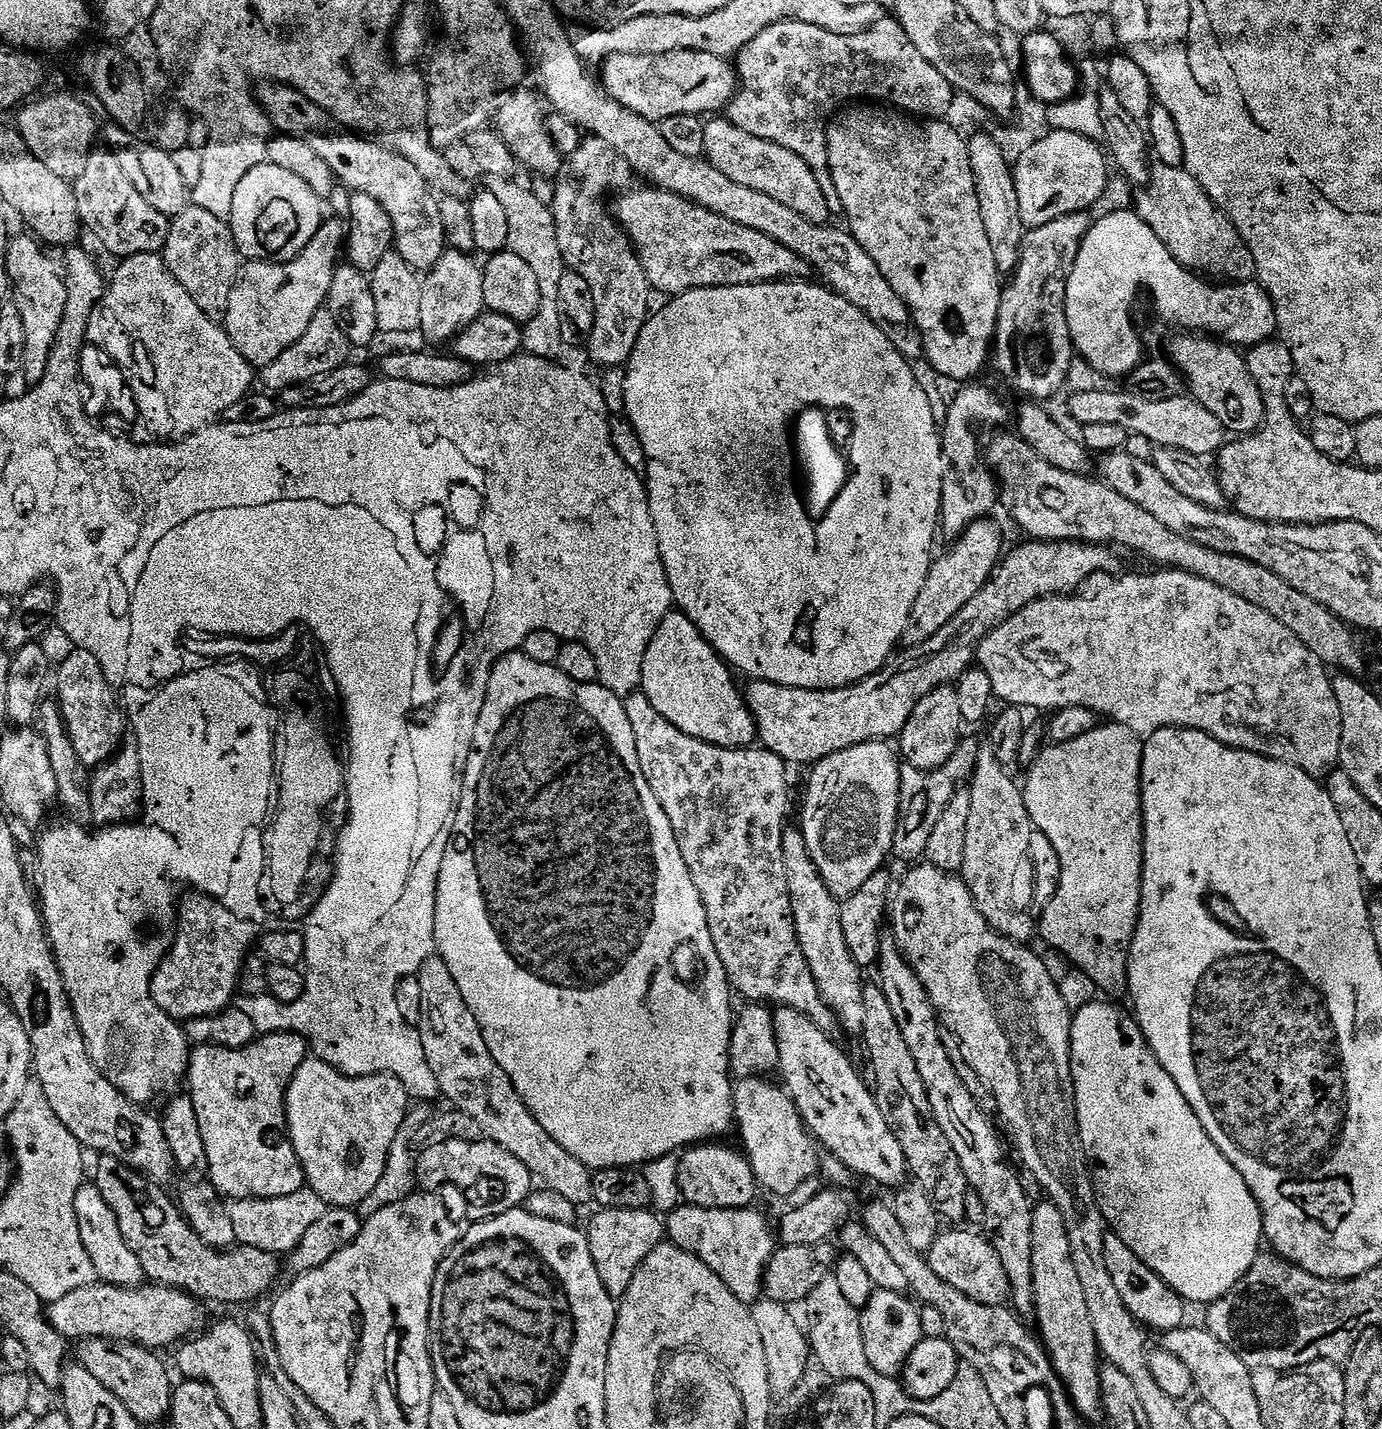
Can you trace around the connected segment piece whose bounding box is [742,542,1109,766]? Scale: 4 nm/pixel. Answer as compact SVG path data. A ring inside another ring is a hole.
M1083 542L1027 543L1018 545L1009 556L1007 553L996 565L996 570L986 582L986 586L982 586L982 590L978 590L978 594L974 594L974 598L970 598L970 602L966 602L966 606L962 606L962 610L958 610L958 614L954 614L954 618L950 618L950 622L946 622L946 626L942 626L938 634L934 634L923 644L915 645L913 652L916 653L909 660L902 661L892 673L884 670L879 675L868 676L848 688L834 688L830 692L807 692L801 688L783 688L765 680L752 680L749 688L743 689L742 695L756 722L759 743L784 761L785 765L815 766L822 758L838 754L850 746L858 746L871 740L884 742L889 739L887 736L899 737L910 714L927 696L939 693L943 684L955 685L960 676L973 667L982 641L998 626L1002 626L1006 618L1018 614L1018 610L1030 606L1036 600L1075 593L1089 578L1109 571L1108 556L1104 553L1107 551L1103 547Z

